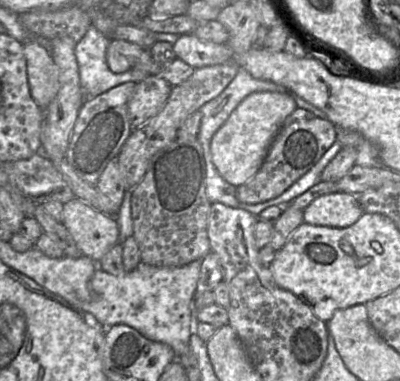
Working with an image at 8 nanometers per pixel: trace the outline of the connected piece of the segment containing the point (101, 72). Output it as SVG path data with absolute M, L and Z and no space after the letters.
M91 26L84 37L75 46L80 85L84 97L95 98L108 90L127 83L138 83L147 77L145 71L131 69L124 73L110 70L106 52L112 39Z

